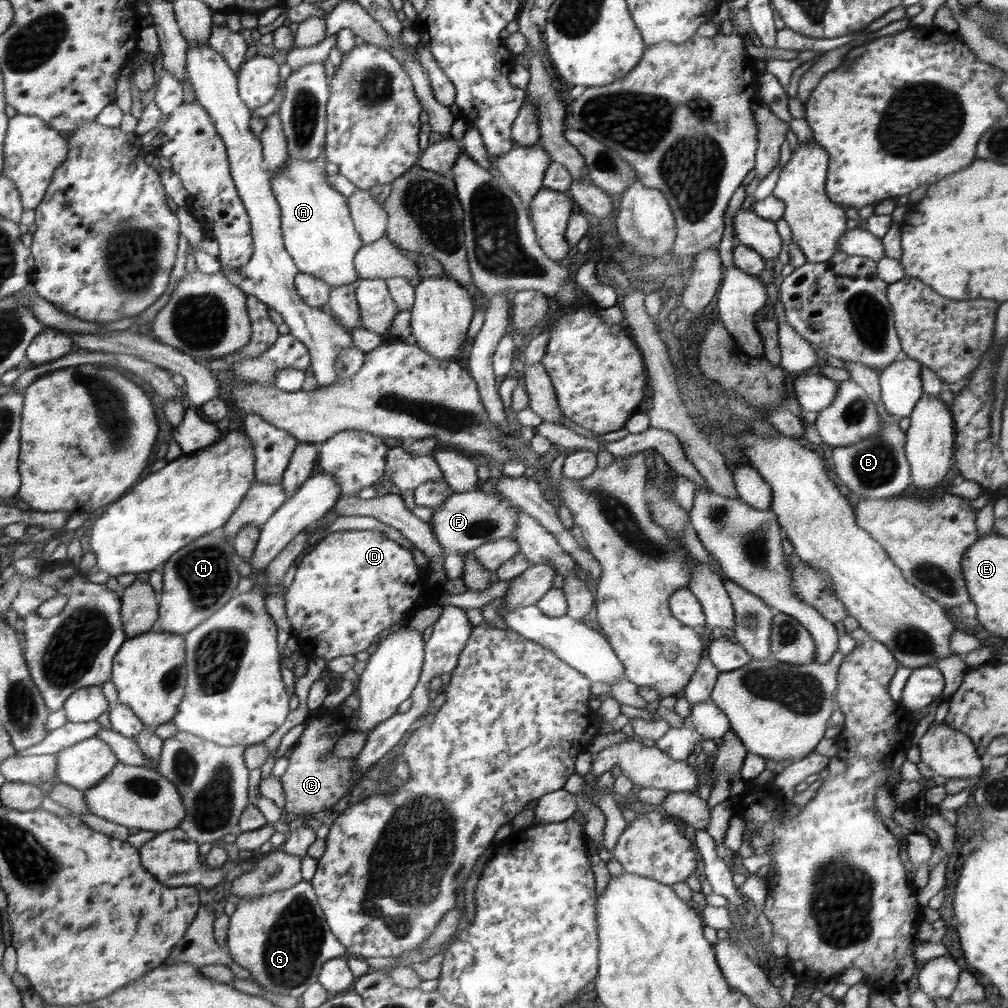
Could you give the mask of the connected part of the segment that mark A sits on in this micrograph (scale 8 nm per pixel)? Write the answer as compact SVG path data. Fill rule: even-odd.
M324 150L313 161L290 157L281 175L272 177L271 174L270 186L280 207L284 247L298 271L340 288L356 284L361 279L356 257L364 241L361 233L354 230L347 197L329 183L326 170Z

